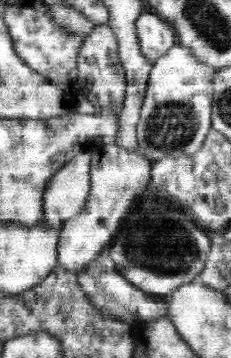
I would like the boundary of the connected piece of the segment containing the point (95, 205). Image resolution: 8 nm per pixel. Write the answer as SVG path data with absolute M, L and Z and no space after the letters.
M107 140L96 155L92 155L90 167L90 193L84 209L66 220L58 235L58 264L72 272L82 272L111 245L113 233L126 214L127 203L150 186L150 162L141 153L126 150Z

